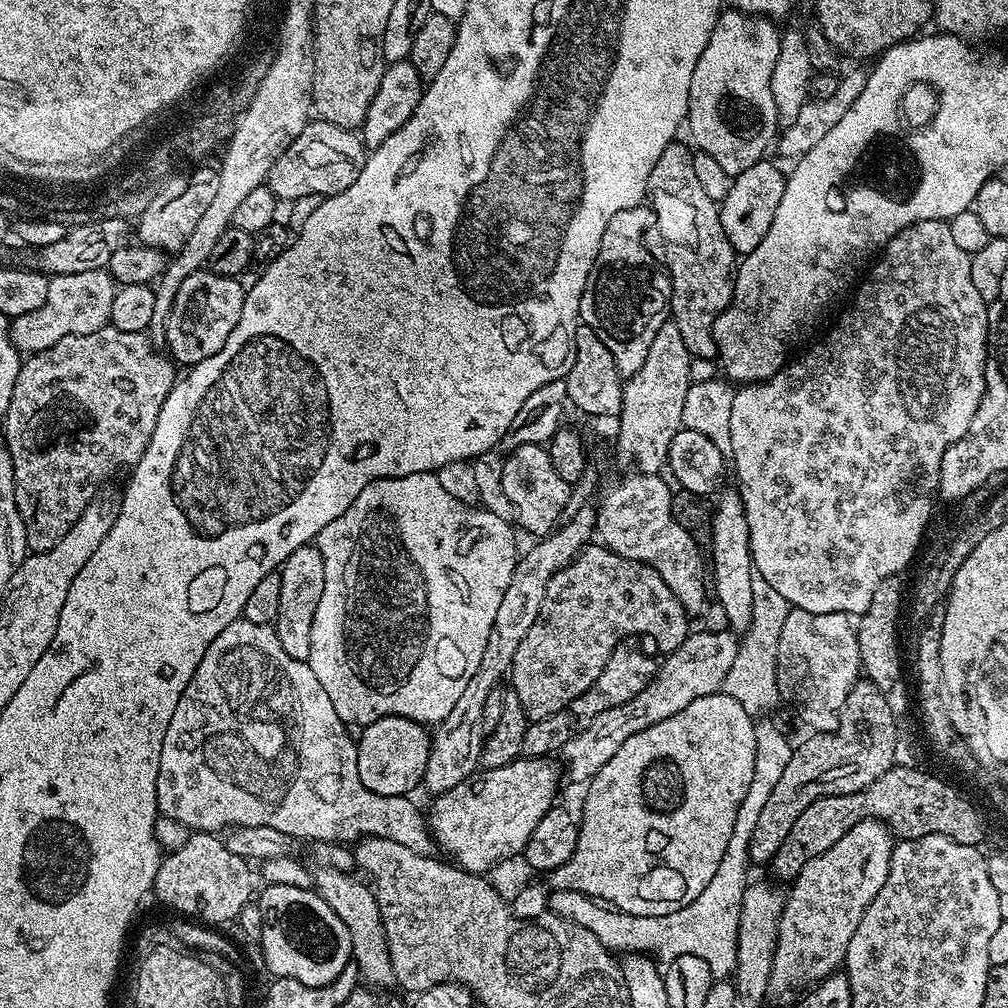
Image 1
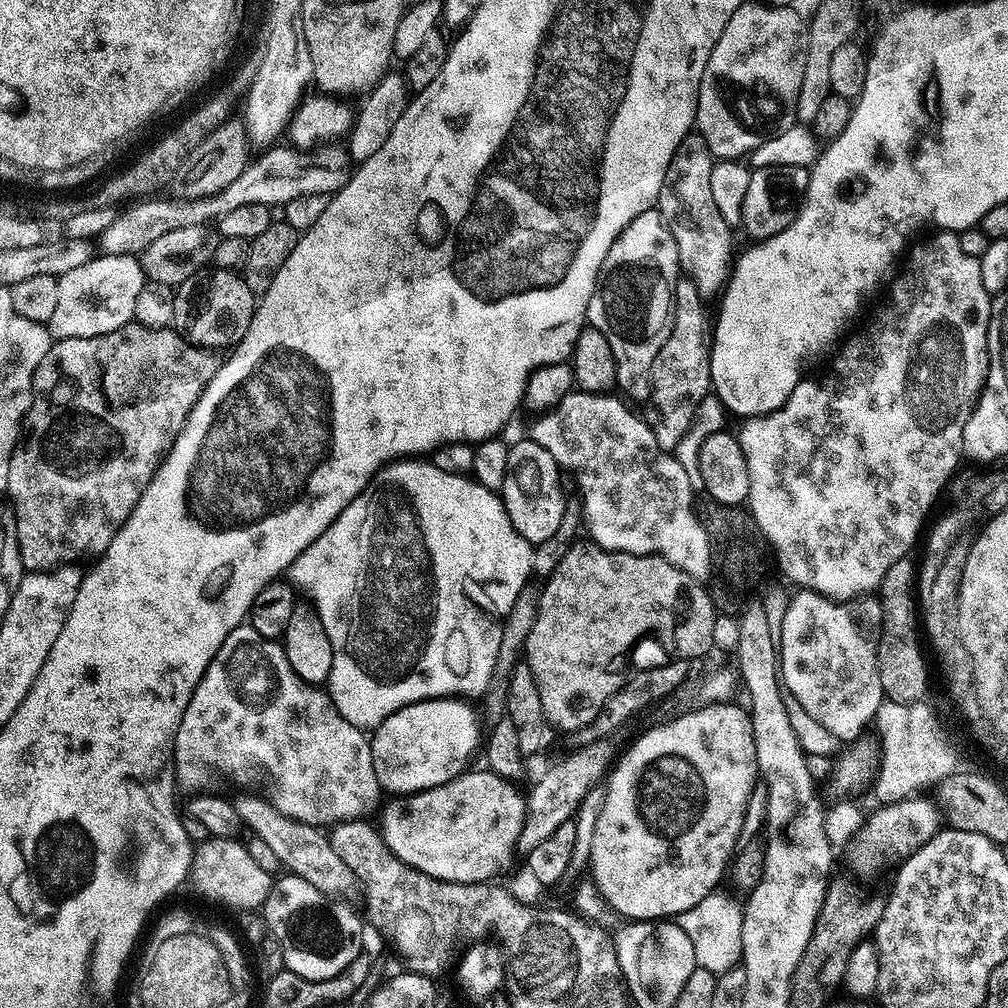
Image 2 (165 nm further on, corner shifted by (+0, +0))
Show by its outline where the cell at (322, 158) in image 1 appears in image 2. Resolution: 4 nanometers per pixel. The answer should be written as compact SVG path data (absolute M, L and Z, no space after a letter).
M279 146L267 149L261 156L255 157L242 172L230 184L219 191L218 194L206 195L196 199L182 199L180 197L164 196L160 200L166 205L166 210L170 208L170 224L166 226L166 233L171 230L182 229L187 226L209 225L219 220L231 210L236 210L246 205L266 205L271 208L278 208L294 201L295 198L308 197L310 194L333 195L340 191L347 184L347 175L336 164L304 164L299 158L299 153L291 147L278 148Z

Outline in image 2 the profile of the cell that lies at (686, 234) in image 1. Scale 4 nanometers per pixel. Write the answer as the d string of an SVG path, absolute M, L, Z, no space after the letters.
M693 130L674 150L674 158L670 158L670 166L666 170L666 178L662 182L658 211L660 219L664 221L668 233L674 238L680 255L680 267L684 269L691 279L696 281L696 288L700 295L710 298L714 292L719 293L728 283L730 269L734 264L734 252L732 256L732 234L733 229L723 220L719 213L717 203L714 202L713 191L710 190L710 176L714 165L712 151L706 146L699 131Z

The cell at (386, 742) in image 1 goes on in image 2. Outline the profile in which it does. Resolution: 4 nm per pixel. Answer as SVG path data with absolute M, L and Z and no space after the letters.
M441 698L438 700L423 700L405 708L399 708L390 714L374 729L370 736L372 745L372 761L374 774L378 778L381 789L388 794L411 794L425 792L428 788L442 786L455 776L460 776L469 767L468 759L481 747L480 724L476 721L476 712L469 701L464 698Z

